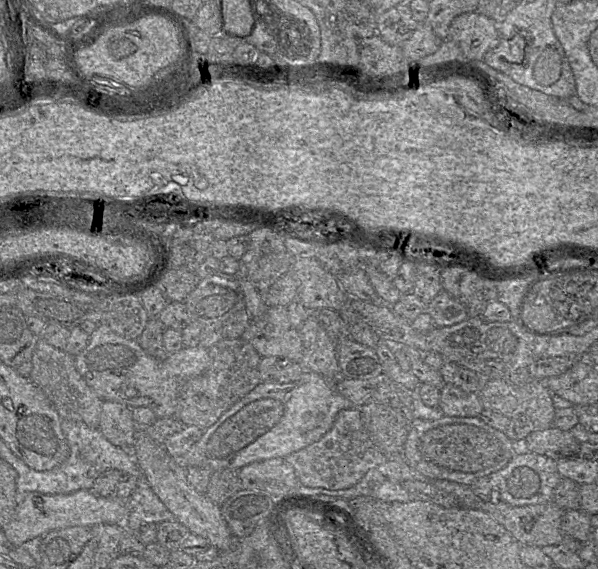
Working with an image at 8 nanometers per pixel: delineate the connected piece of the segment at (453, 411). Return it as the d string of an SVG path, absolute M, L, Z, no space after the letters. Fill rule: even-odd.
M449 383L440 388L439 407L445 416L456 417L479 416L484 409L478 393L466 392Z

